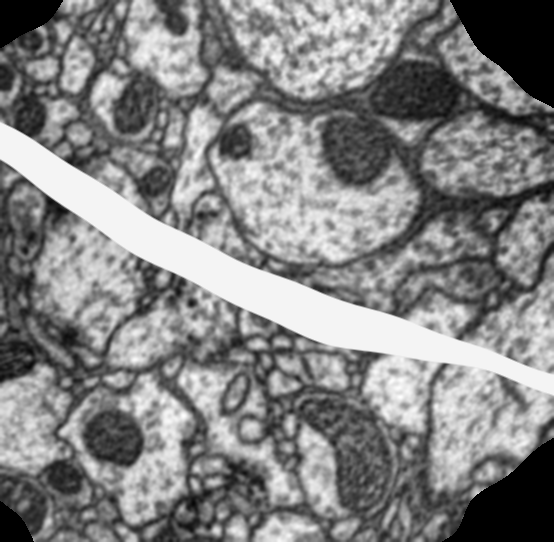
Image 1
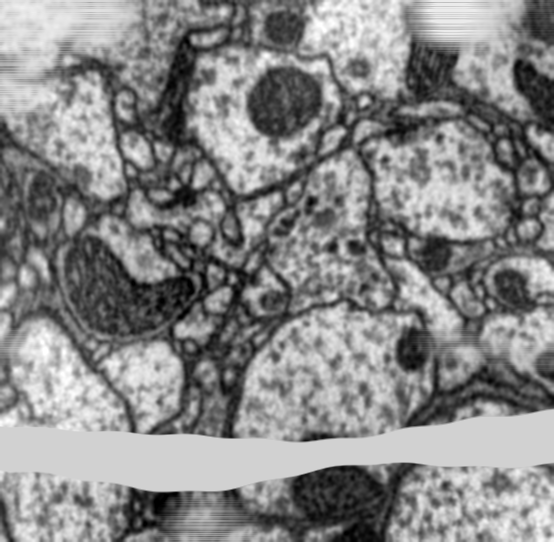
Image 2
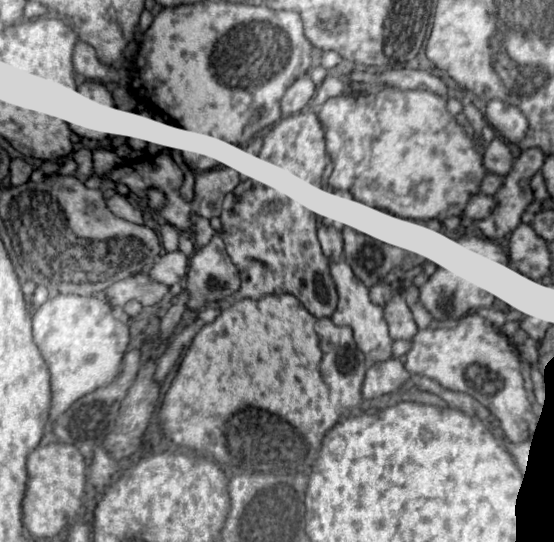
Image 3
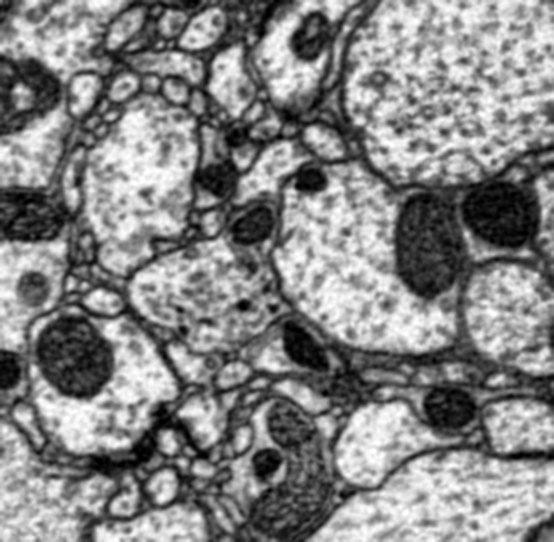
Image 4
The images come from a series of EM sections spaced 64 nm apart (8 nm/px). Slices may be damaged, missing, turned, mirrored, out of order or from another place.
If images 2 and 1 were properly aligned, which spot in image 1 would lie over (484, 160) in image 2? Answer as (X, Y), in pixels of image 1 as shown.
(44, 255)

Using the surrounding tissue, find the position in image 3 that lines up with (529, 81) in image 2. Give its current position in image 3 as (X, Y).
(501, 61)

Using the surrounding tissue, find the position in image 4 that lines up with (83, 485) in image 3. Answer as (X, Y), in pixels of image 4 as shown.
(513, 393)

